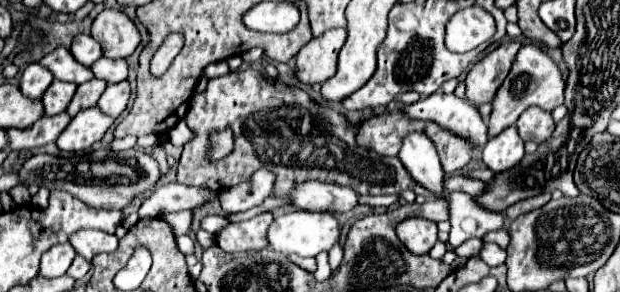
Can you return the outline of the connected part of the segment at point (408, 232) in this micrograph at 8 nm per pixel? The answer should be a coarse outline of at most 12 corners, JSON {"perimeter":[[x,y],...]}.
{"perimeter":[[407,218],[397,238],[411,254],[427,254],[437,242],[437,224]]}

